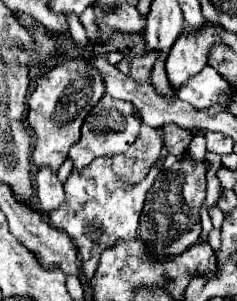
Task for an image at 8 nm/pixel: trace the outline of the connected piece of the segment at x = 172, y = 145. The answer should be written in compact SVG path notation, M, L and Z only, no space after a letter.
M163 125L163 133L165 133L165 149L179 157L183 155L183 149L191 143L193 139L193 133L191 131L185 131L185 129L179 129L177 125Z

